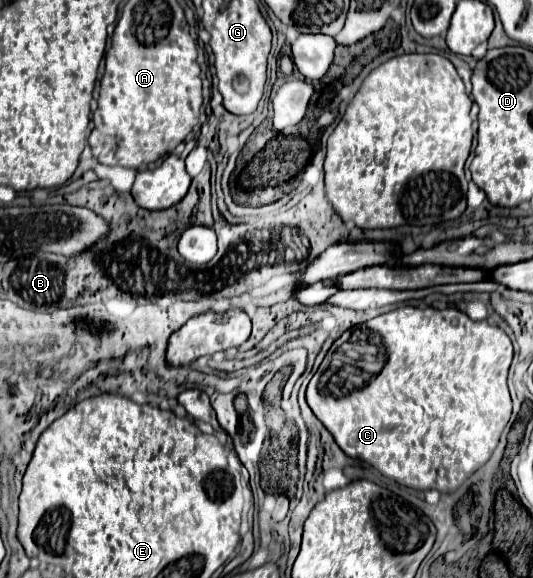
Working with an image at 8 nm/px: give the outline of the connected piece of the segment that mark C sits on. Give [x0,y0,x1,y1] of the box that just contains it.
[306,306,512,492]

